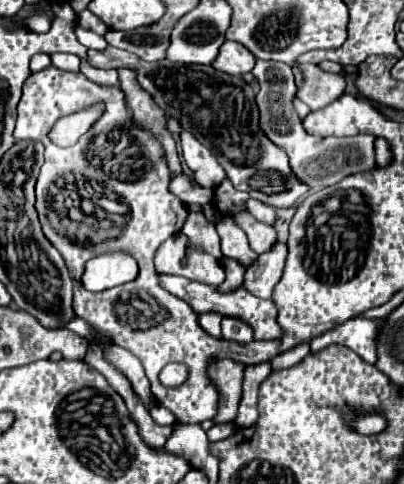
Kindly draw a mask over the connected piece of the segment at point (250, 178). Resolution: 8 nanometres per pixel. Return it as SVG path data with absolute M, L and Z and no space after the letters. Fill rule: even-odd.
M107 48L105 52L89 50L87 64L93 68L129 68L137 74L137 82L145 88L151 98L171 114L183 130L191 132L199 142L213 150L215 158L227 172L227 178L237 190L247 192L251 198L263 204L287 208L309 188L295 180L287 164L287 154L271 144L259 128L259 112L255 106L255 96L251 86L241 76L229 76L213 66L199 64L171 64L169 60L145 62L135 54Z

